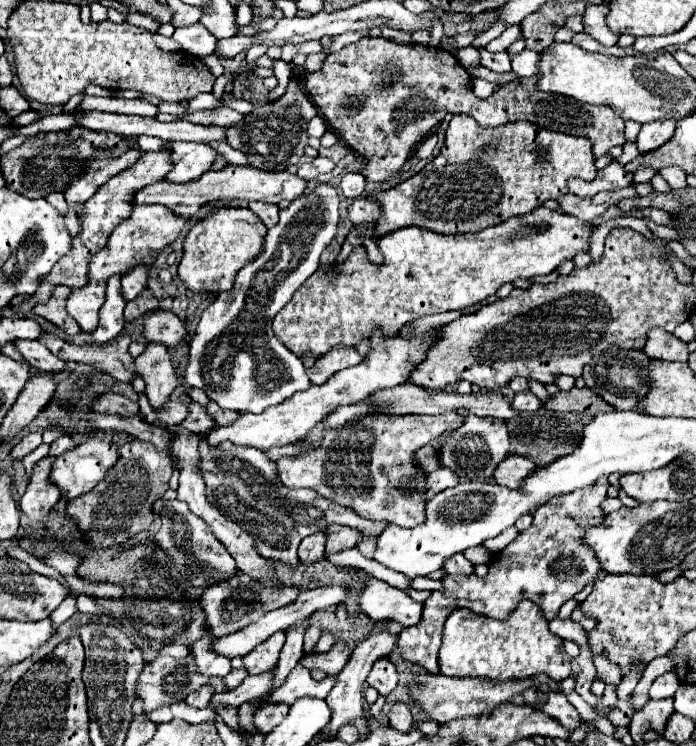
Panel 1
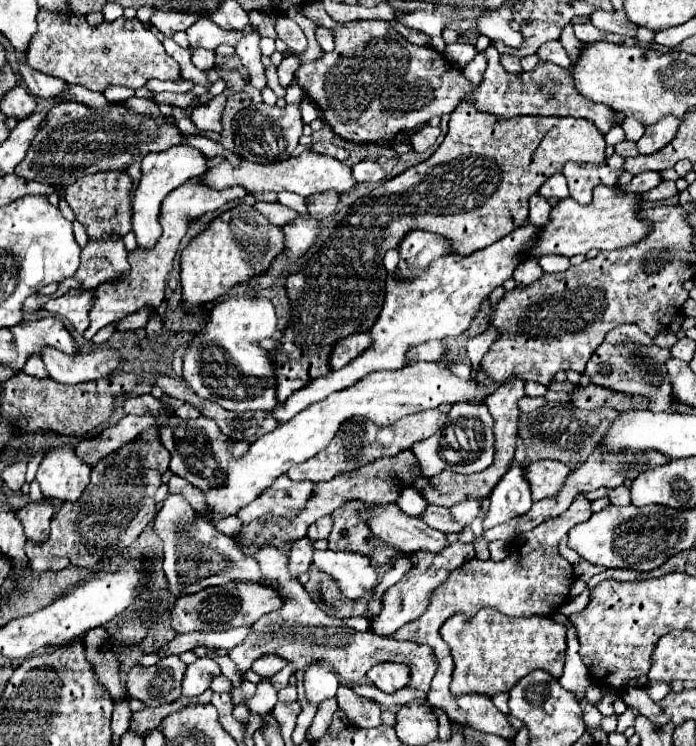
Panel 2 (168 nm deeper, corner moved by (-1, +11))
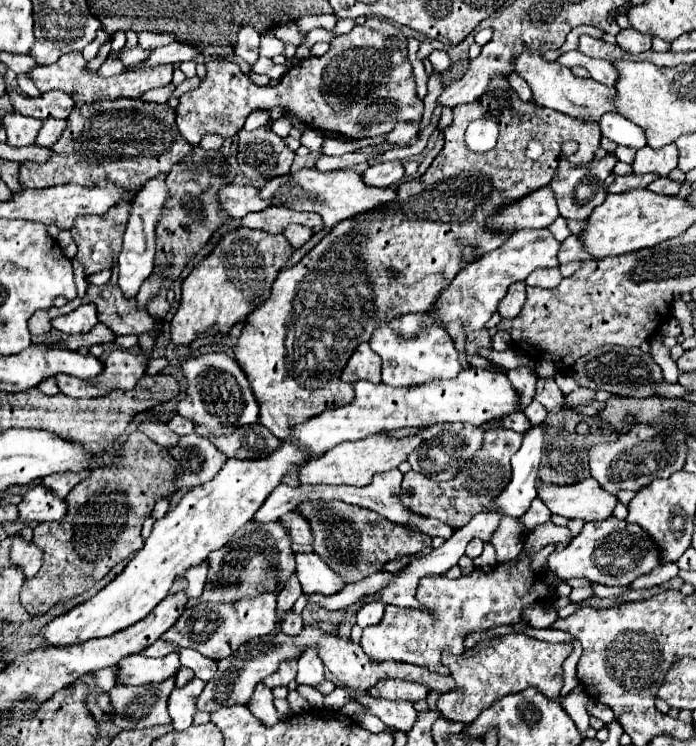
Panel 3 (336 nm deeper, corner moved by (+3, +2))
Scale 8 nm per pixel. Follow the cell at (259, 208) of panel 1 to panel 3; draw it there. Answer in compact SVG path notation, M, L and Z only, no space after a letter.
M290 224L284 228L282 232L286 236L286 240L294 246L294 248L300 248L302 244L306 244L310 238L312 238L312 230L306 228L306 226L300 226L300 224Z

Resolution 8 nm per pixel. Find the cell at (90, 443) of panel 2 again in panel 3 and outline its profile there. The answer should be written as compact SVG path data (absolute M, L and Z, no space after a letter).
M50 474L42 480L44 486L52 488L60 498L66 498L66 494L80 482L84 480L88 474Z

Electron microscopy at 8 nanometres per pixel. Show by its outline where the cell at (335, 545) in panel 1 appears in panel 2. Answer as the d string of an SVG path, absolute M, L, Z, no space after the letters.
M330 515L320 517L320 519L316 519L316 521L308 527L308 537L310 537L310 539L324 539L326 535L330 535L330 529L332 529Z

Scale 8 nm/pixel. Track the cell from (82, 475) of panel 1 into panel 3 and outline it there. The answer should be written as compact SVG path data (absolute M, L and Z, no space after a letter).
M38 484L24 494L22 502L18 504L18 510L20 510L20 520L24 524L32 524L32 522L52 522L64 518L68 508L66 500L60 500L58 494Z

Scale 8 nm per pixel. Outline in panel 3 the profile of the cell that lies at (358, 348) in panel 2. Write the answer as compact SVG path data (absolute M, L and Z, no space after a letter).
M364 342L356 348L356 352L350 356L346 368L342 370L340 380L342 382L356 382L356 380L370 380L370 382L380 382L380 366L382 360L370 346Z

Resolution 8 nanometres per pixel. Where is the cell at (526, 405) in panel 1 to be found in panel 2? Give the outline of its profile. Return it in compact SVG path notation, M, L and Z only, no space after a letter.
M522 397L522 401L518 401L518 407L522 413L532 413L536 409L542 409L546 405L546 399L544 397Z

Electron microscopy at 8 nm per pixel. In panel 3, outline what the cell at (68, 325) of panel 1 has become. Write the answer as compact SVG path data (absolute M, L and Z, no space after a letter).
M82 304L78 306L78 310L52 320L52 326L66 334L86 334L96 324L98 324L98 312L94 304Z

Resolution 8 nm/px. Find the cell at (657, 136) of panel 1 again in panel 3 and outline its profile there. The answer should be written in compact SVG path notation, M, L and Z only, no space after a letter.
M672 142L672 144L658 148L658 150L654 150L650 146L640 148L634 156L632 168L634 168L636 174L656 172L656 174L668 176L668 172L672 172L676 168L676 162L678 162L678 148Z

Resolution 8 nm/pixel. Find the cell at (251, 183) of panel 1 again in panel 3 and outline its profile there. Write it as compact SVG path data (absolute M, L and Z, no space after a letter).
M300 168L290 174L282 174L278 178L268 180L260 188L260 196L270 200L274 206L286 206L292 210L304 210L304 212L316 212L324 218L326 226L336 226L338 222L372 210L376 206L382 206L384 202L390 202L396 198L396 192L390 188L372 188L366 186L356 170L332 170L332 172L320 172L316 168Z

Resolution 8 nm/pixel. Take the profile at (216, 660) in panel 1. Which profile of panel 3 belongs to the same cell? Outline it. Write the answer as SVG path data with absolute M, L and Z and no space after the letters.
M192 678L186 686L172 690L168 700L168 712L176 730L186 730L192 724L192 716L196 714L196 700L204 686L204 680Z

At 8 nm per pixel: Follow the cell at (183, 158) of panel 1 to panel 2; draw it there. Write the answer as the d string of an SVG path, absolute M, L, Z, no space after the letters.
M188 145L170 147L168 151L162 153L148 153L142 159L142 179L132 197L132 233L136 235L140 249L152 249L158 243L158 237L162 235L162 225L158 221L158 215L166 195L176 187L180 187L190 177L202 175L204 171L206 171L206 157L198 149Z

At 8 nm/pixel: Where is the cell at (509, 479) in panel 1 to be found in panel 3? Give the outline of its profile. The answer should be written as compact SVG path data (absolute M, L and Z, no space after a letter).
M586 478L574 486L542 484L538 488L538 498L552 514L582 518L586 522L608 518L618 502L618 498L602 490L594 478Z

